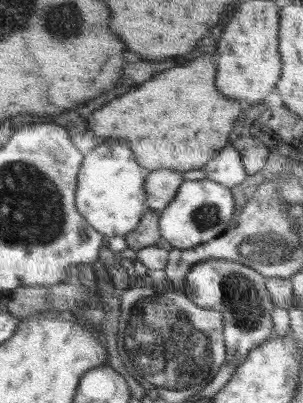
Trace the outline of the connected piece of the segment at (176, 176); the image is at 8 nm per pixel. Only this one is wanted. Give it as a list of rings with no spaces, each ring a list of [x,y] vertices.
[[[158,169],[147,173],[144,182],[146,192],[145,211],[160,212],[174,199],[180,185],[185,182],[180,171],[173,169]]]

